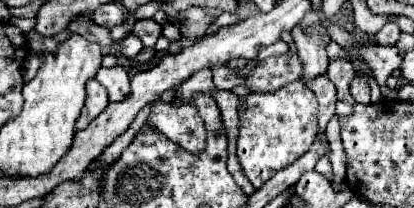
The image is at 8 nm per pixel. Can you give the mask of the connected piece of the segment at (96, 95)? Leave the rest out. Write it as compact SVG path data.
M89 79L85 89L87 89L87 101L85 101L85 107L83 107L83 111L81 111L79 119L77 119L77 125L75 125L77 131L85 129L109 103L107 91L99 85L97 79Z

